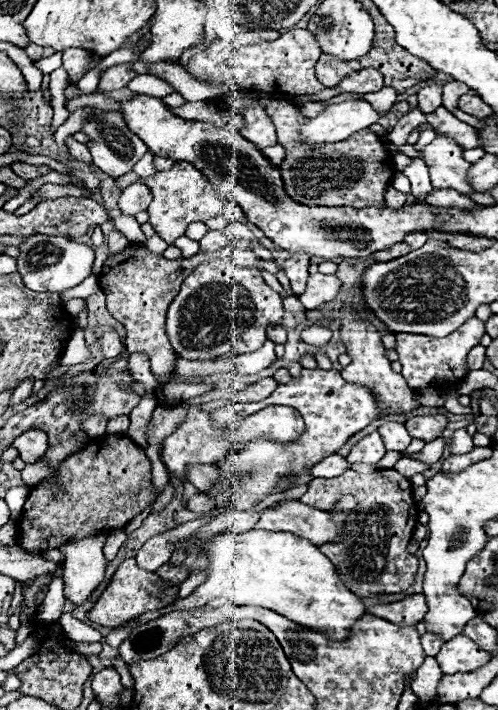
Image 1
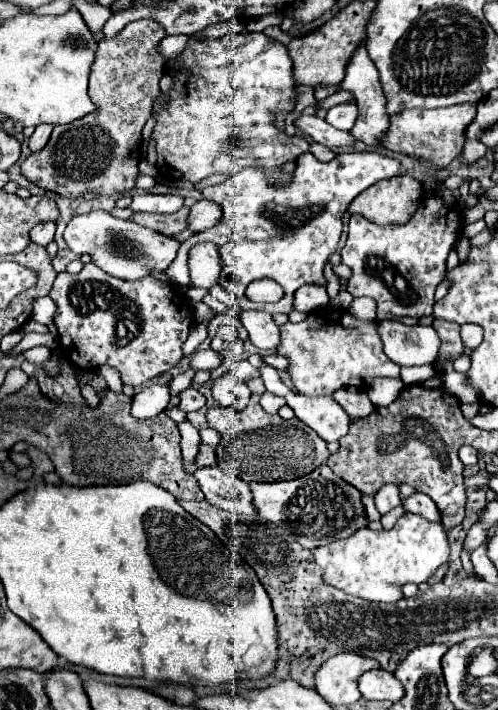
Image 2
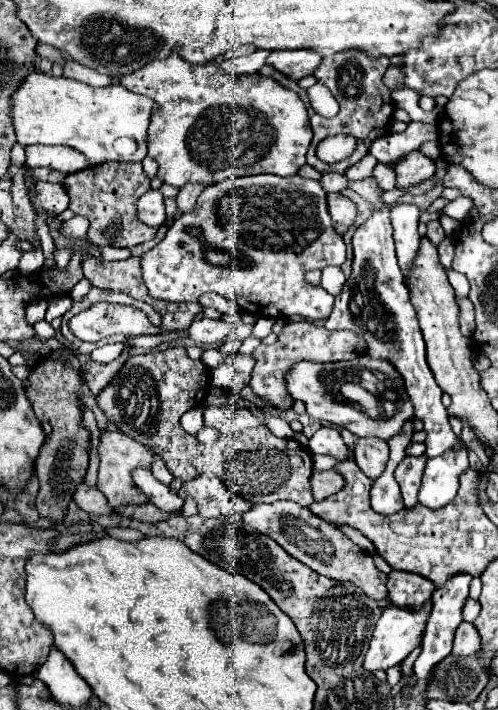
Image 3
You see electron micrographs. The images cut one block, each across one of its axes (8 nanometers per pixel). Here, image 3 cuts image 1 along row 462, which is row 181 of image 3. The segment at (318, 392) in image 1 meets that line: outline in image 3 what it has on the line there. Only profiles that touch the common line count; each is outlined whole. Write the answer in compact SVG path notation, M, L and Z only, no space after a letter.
M254 174L228 178L208 186L198 196L196 208L186 214L178 214L164 240L140 260L148 294L156 300L178 304L198 302L202 294L216 292L234 300L244 312L256 318L302 316L308 322L316 322L330 316L334 296L322 286L308 286L304 282L304 274L314 268L322 270L326 266L342 266L346 260L346 244L330 224L326 192L316 180L306 180L302 176L282 178L274 174Z

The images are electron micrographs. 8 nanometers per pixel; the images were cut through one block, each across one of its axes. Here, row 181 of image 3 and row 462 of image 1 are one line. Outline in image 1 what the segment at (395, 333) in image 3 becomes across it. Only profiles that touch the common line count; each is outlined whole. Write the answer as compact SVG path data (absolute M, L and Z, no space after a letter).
M372 432L368 436L364 436L362 440L358 440L350 454L348 454L348 462L364 462L364 464L376 464L382 456L384 456L386 448L382 444L382 438L378 432Z

